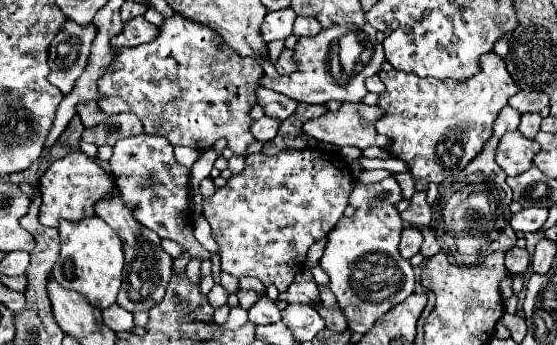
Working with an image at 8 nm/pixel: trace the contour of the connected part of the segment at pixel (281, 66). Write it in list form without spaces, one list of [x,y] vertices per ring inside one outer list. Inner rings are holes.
[[[284,48],[282,52],[280,52],[280,56],[278,56],[278,62],[276,62],[276,70],[280,72],[280,74],[290,74],[290,72],[294,72],[294,68],[296,68],[296,64],[292,62],[292,50],[288,50],[288,48]]]

